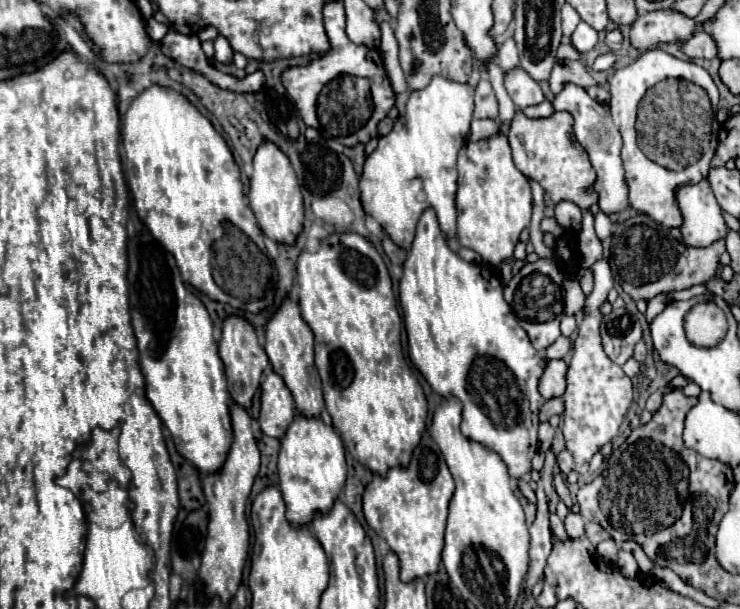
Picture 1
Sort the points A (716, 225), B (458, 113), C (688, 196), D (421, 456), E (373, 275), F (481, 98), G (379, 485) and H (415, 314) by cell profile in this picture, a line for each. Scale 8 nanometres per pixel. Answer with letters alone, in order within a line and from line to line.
A C
B
D G
E
F
H

